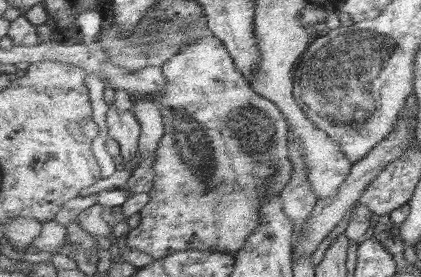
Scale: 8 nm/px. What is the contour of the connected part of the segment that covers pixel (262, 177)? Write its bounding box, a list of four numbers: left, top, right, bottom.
[125,17,293,259]

